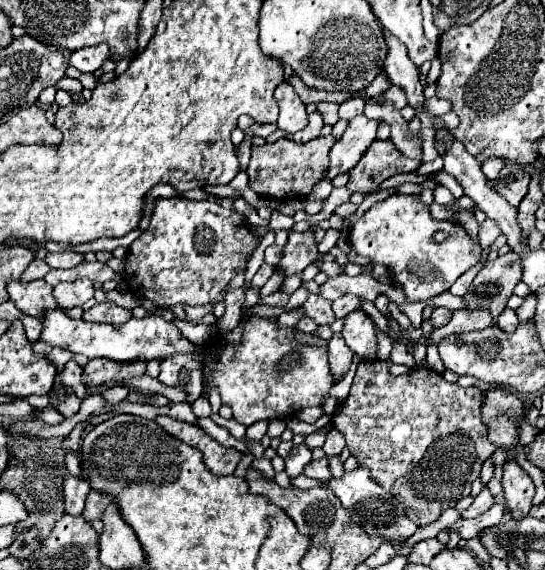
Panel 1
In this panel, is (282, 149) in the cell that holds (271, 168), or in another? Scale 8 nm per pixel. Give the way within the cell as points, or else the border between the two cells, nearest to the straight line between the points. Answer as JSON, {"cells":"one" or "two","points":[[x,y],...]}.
{"cells":"one","points":[[283,162]]}

